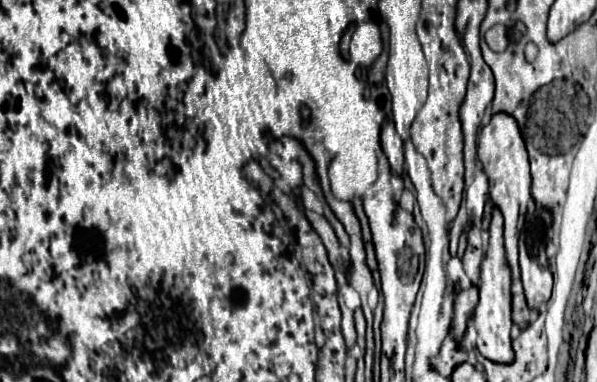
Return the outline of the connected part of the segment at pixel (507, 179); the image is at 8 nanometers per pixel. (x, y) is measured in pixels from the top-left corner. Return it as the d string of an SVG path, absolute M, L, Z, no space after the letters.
M493 115L489 125L481 127L477 143L479 143L479 159L483 163L483 171L489 179L489 195L491 195L495 207L503 213L505 257L507 257L507 265L509 265L513 281L515 281L515 277L519 279L517 239L519 239L519 231L525 223L527 203L531 199L531 173L529 173L527 149L525 149L525 143L521 139L517 121L509 119L509 115Z

